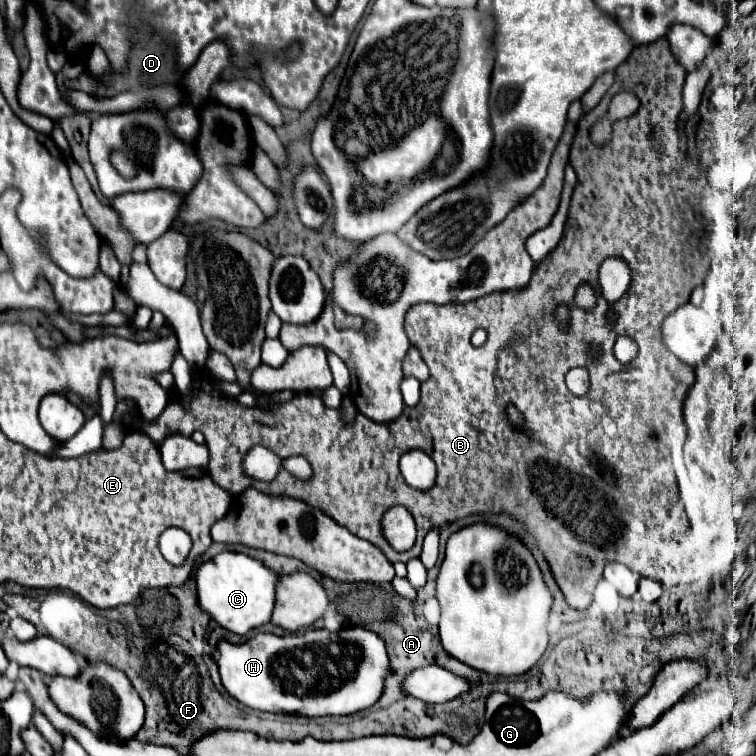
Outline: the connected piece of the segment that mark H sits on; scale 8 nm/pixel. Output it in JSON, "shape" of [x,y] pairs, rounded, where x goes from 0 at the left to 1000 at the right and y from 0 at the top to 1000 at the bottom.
{"shape":[[[454,829],[446,837],[406,832],[374,843],[340,837],[321,853],[292,848],[290,864],[287,880],[300,917],[332,938],[356,943],[467,946],[504,922],[507,898],[517,890],[507,845],[480,829]]]}

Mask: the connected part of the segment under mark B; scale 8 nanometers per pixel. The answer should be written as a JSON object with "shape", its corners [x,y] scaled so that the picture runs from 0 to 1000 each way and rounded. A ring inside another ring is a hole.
{"shape":[[[880,49],[856,60],[843,60],[835,75],[813,91],[813,110],[798,134],[784,147],[774,149],[763,165],[763,179],[755,194],[755,218],[763,229],[763,247],[758,253],[753,287],[747,295],[750,303],[745,306],[739,324],[708,353],[697,380],[687,385],[647,388],[615,403],[557,401],[544,406],[536,419],[536,438],[544,456],[557,464],[570,499],[557,507],[557,533],[552,538],[536,538],[528,554],[517,560],[496,560],[472,546],[470,557],[456,562],[451,557],[448,541],[435,541],[419,522],[406,520],[393,520],[385,530],[364,533],[353,541],[321,538],[311,525],[298,522],[287,509],[282,509],[282,499],[271,485],[261,485],[255,488],[250,541],[242,538],[242,528],[237,522],[231,533],[224,528],[218,544],[200,560],[189,560],[181,541],[173,541],[160,560],[165,560],[171,567],[192,573],[208,591],[221,575],[234,570],[247,578],[255,570],[266,570],[271,575],[274,591],[279,586],[279,634],[284,642],[300,647],[303,655],[313,657],[321,652],[321,647],[337,644],[351,655],[396,660],[440,684],[467,708],[485,713],[504,729],[515,724],[504,708],[504,681],[520,668],[538,671],[552,692],[552,718],[544,729],[533,731],[520,726],[507,729],[517,745],[538,745],[541,739],[554,737],[557,718],[573,697],[583,697],[586,692],[599,692],[620,681],[668,679],[684,684],[697,697],[713,729],[721,734],[731,763],[755,806],[774,808],[782,800],[787,774],[798,761],[798,750],[811,742],[824,745],[837,758],[866,766],[882,776],[914,771],[919,766],[919,729],[925,721],[914,710],[914,694],[898,663],[898,644],[885,607],[888,599],[882,570],[893,565],[901,565],[901,570],[906,567],[901,541],[911,512],[919,507],[919,491],[882,464],[874,440],[877,422],[893,411],[893,406],[901,406],[911,398],[914,385],[930,374],[933,358],[938,353],[930,343],[925,319],[927,311],[922,306],[922,300],[930,300],[925,274],[930,245],[930,184],[917,181],[909,189],[909,173],[911,181],[927,179],[933,173],[933,149],[922,147],[903,168],[898,168],[906,99],[906,89],[888,73]],[[819,120],[835,120],[843,126],[848,142],[837,155],[821,157],[811,165],[811,184],[806,192],[787,194],[779,184],[779,171],[803,149],[808,131]],[[811,335],[819,335],[819,340],[824,340],[835,356],[835,377],[829,388],[811,403],[803,403],[803,398],[790,390],[790,403],[782,411],[763,409],[758,396],[763,380],[769,374],[779,374],[784,382],[790,382],[792,351]],[[739,403],[750,403],[754,409],[751,438],[742,437],[734,427],[731,414]],[[803,414],[813,414],[813,425],[806,425]],[[634,433],[644,438],[644,451],[636,459],[626,459],[620,448]],[[819,443],[829,443],[845,456],[843,475],[829,483],[821,483],[811,470],[811,456]],[[784,464],[790,464],[790,472],[779,472]],[[758,485],[779,488],[782,515],[771,525],[761,525],[747,509],[747,493]],[[671,533],[679,533],[694,549],[702,573],[681,570],[668,549]],[[337,589],[358,594],[372,607],[401,602],[411,612],[417,628],[403,639],[385,631],[377,620],[369,620],[358,639],[329,634],[319,628],[319,610]],[[546,594],[562,597],[578,615],[578,642],[565,652],[544,647],[528,623],[528,604]],[[705,599],[708,610],[689,610],[689,604]]]}

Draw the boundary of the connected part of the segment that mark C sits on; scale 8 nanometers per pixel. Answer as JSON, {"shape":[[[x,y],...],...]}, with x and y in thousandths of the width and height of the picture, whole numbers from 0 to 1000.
{"shape":[[[290,731],[274,745],[266,745],[258,753],[261,771],[261,798],[269,811],[276,813],[290,829],[324,840],[337,829],[356,824],[358,808],[364,803],[364,771],[369,761],[364,761],[351,745],[332,739],[321,731]]]}

